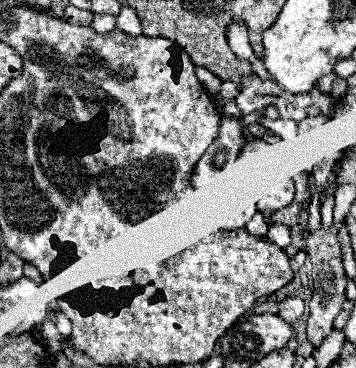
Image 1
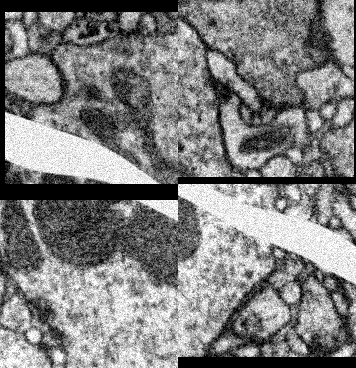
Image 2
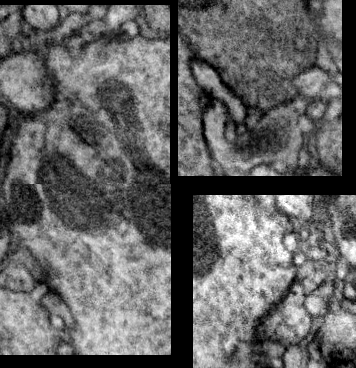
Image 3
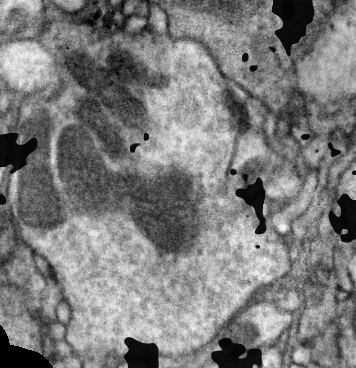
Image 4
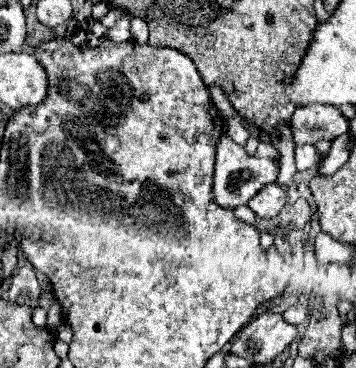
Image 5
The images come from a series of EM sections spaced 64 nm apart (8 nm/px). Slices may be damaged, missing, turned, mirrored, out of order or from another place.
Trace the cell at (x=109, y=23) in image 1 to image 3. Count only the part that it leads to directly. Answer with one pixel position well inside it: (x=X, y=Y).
(x=121, y=10)

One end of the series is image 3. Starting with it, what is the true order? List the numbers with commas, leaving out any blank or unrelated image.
3, 2, 5, 4, 1

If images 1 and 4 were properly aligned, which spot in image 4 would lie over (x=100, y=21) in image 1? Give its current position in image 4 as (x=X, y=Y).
(x=130, y=24)

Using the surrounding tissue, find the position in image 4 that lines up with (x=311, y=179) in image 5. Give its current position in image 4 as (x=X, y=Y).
(x=329, y=167)

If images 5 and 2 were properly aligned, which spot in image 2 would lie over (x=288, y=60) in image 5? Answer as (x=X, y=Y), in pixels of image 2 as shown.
(x=286, y=27)

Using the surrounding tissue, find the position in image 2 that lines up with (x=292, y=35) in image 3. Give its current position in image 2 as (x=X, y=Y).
(x=307, y=29)

